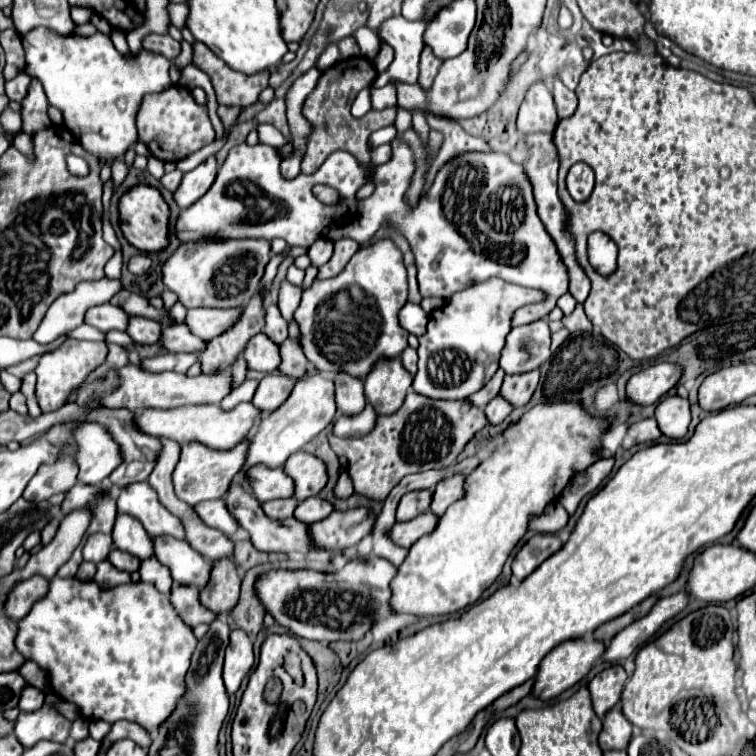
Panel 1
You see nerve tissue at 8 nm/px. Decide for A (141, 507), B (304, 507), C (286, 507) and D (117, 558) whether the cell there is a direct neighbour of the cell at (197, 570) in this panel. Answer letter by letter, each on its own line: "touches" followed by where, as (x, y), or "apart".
A: touches (169, 535)
B: apart
C: apart
D: apart

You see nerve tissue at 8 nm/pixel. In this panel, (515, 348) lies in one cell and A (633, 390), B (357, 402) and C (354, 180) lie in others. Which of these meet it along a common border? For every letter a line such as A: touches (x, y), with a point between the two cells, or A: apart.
A: apart
B: apart
C: touches (529, 322)

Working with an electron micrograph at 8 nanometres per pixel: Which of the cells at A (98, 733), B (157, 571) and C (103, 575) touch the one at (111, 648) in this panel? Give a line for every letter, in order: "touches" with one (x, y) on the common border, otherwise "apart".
A: touches (101, 719)
B: touches (155, 587)
C: touches (110, 587)

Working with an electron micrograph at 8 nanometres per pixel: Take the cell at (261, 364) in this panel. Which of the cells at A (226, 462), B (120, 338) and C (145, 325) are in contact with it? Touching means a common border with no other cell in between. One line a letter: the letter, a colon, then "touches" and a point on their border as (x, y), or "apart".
A: apart
B: apart
C: apart

